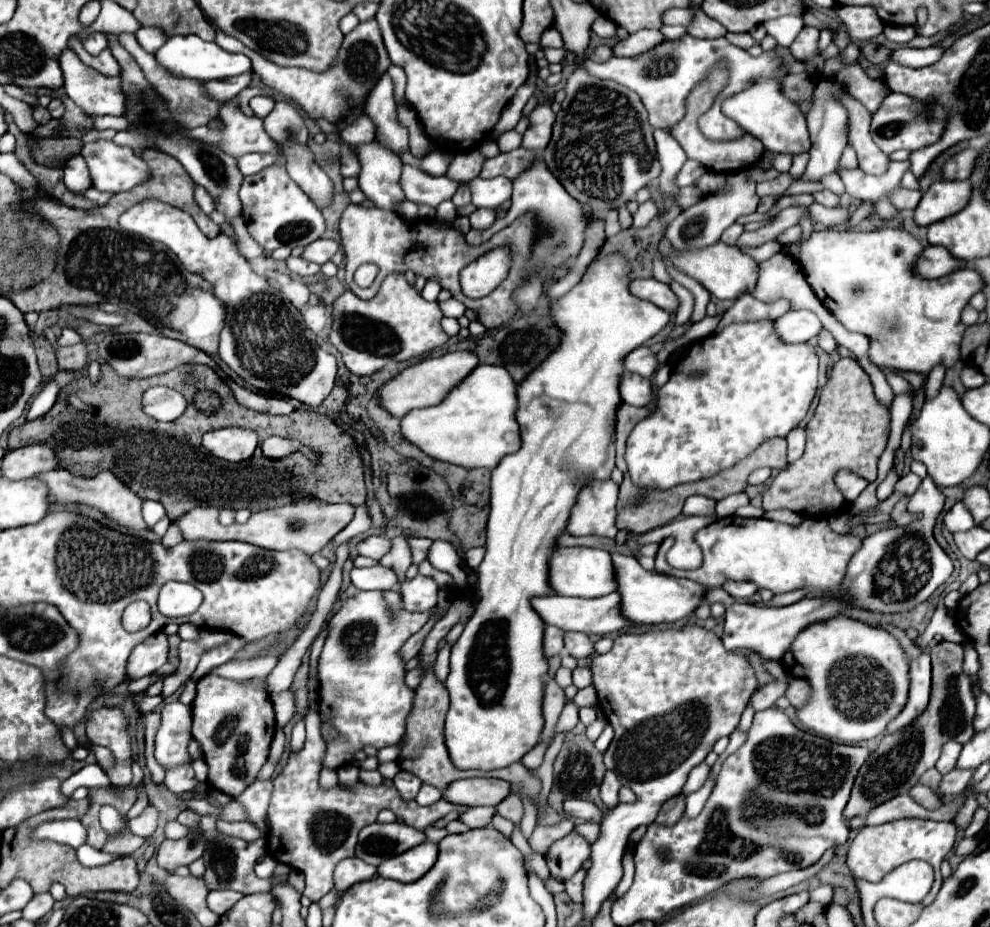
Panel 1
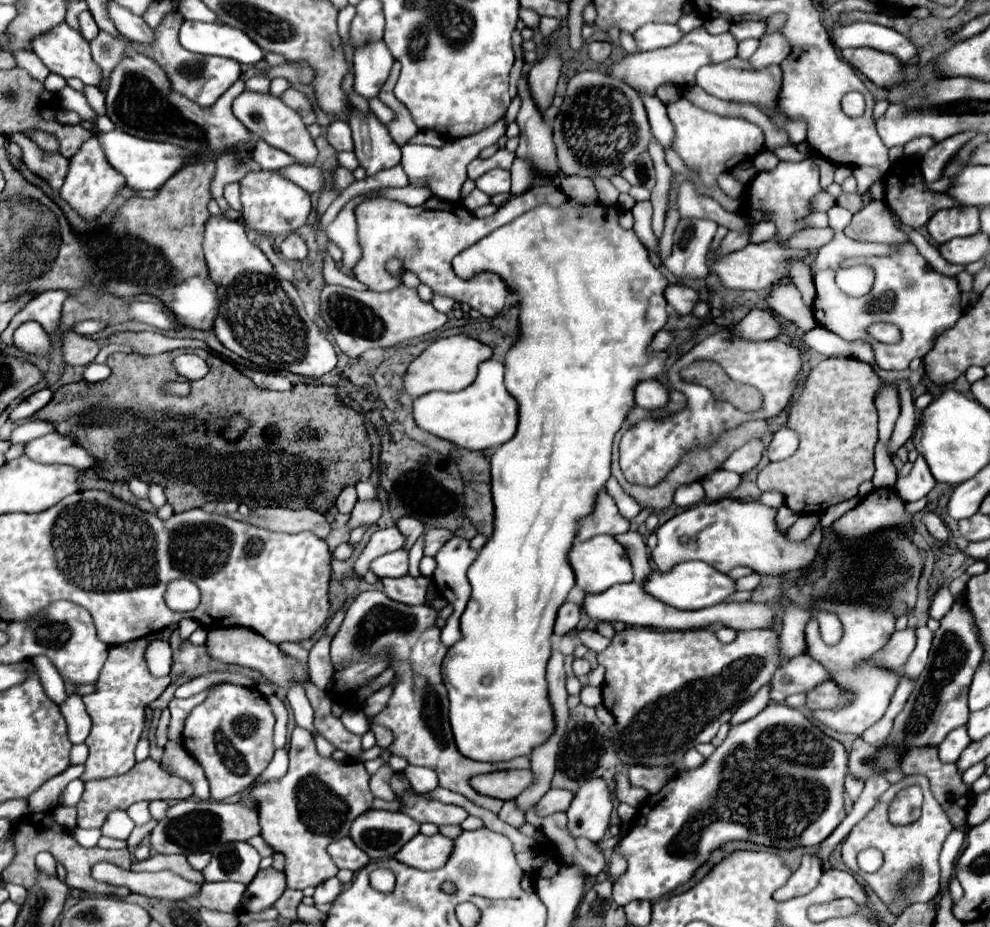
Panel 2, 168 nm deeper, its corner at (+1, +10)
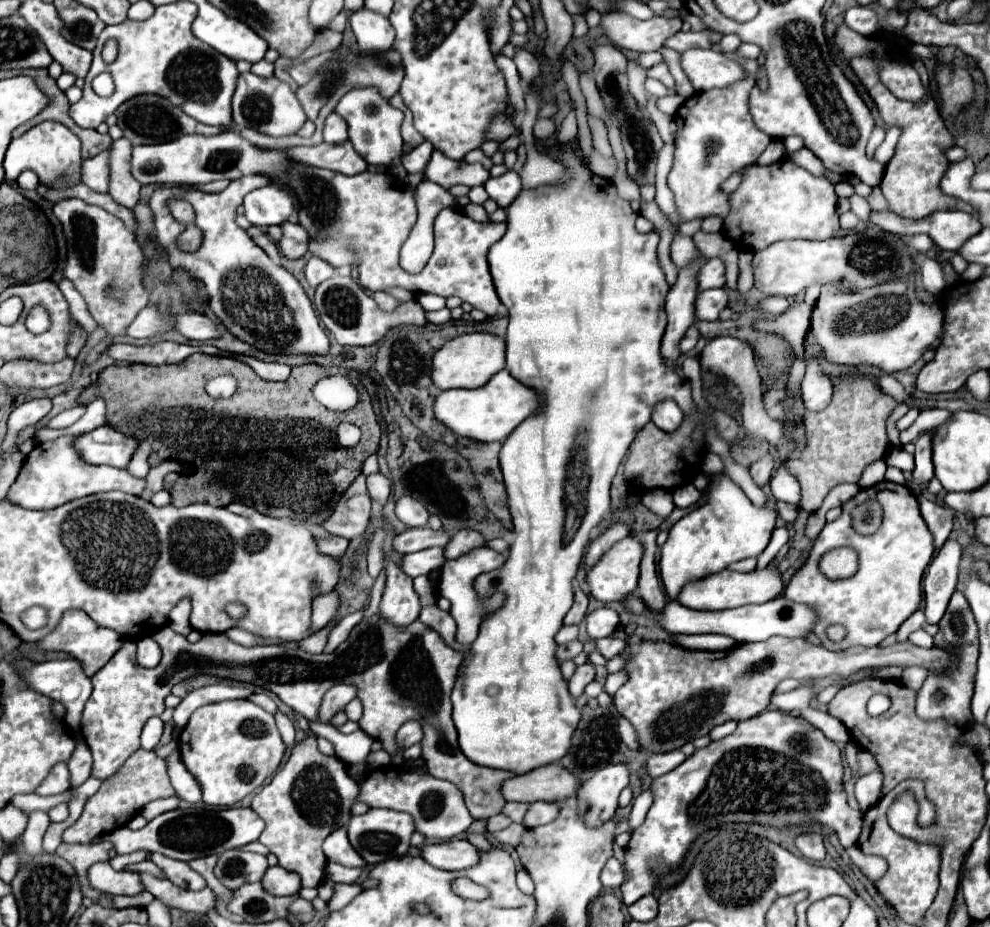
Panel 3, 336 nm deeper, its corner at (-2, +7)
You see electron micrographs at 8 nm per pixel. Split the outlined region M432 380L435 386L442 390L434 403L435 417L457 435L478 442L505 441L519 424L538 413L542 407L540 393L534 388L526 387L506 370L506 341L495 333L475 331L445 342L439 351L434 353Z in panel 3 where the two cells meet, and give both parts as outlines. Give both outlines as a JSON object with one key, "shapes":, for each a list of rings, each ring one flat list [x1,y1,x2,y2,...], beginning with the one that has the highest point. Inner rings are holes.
{"shapes":[[[486,331,464,333,445,342,432,359,432,380,442,391,475,389,487,384,494,374,506,369,506,341,504,337]],[[504,369,494,374,492,379,480,388,441,391,434,403,434,414,442,424,459,436,478,442,499,442,505,441,519,424,538,413,540,407,540,393,534,388,526,387]]]}

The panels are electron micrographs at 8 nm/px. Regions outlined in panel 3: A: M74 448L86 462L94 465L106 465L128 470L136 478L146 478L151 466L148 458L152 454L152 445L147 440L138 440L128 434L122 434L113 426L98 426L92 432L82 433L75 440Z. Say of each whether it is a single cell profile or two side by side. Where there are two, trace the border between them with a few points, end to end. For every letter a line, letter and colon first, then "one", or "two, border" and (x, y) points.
A: two, border (139, 440), (138, 446), (130, 458), (126, 469)

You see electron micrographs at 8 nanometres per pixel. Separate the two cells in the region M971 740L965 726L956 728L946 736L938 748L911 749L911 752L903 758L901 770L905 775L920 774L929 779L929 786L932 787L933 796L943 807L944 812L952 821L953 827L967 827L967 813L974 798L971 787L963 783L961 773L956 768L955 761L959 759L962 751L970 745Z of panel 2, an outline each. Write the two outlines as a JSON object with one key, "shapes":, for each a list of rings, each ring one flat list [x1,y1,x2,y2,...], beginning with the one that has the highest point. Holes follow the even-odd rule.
{"shapes":[[[966,727,956,728,956,730,953,730,942,740,942,743,937,748,940,761,943,761,943,763,955,763,962,754,962,751,970,743,971,740,969,740]],[[937,748,911,749,911,752,903,758,901,770,905,775,920,774,929,779,929,786,932,787,933,796,943,807,944,812,952,821,953,827,967,827,967,813,974,798,971,787,963,783,961,773,956,768,955,763,943,763,940,761]]]}

